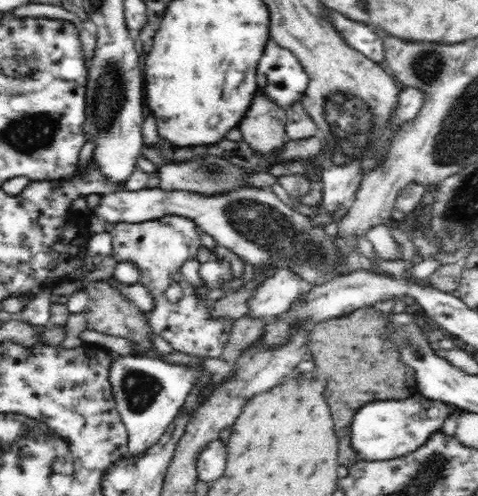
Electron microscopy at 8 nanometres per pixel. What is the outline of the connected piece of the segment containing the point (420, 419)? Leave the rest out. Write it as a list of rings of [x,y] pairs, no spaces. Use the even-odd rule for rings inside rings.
[[[418,393],[405,399],[386,399],[369,402],[361,406],[353,417],[350,440],[358,458],[378,461],[379,459],[398,458],[414,452],[442,429],[445,420],[457,408],[450,403],[430,400]]]

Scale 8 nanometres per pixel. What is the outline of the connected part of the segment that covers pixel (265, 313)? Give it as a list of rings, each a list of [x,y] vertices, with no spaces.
[[[280,268],[274,270],[261,286],[254,290],[253,300],[248,306],[248,317],[276,318],[284,314],[294,303],[294,299],[310,290],[310,284],[292,270]]]

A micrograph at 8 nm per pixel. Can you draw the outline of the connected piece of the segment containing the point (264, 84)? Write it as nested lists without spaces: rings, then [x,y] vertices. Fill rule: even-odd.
[[[272,36],[259,58],[255,77],[259,92],[284,109],[300,101],[309,85],[308,74],[297,55]]]

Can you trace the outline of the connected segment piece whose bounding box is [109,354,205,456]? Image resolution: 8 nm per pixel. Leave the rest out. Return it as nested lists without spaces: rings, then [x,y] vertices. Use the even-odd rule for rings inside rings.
[[[117,355],[109,370],[109,381],[121,420],[129,434],[127,447],[131,456],[146,452],[162,438],[166,428],[179,414],[194,383],[197,383],[204,372],[198,366],[170,364],[154,356]]]

